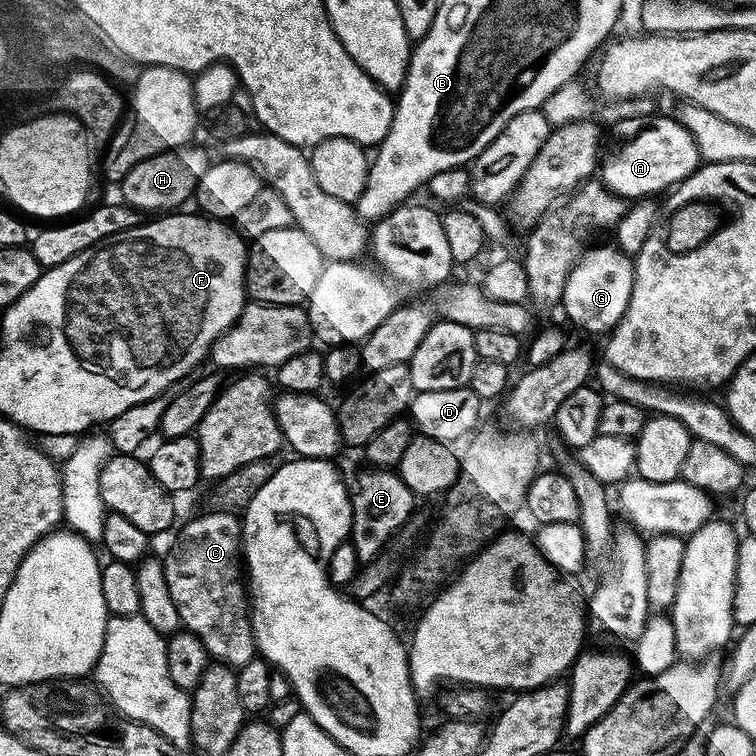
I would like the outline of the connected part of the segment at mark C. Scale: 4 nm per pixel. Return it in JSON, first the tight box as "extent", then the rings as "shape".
{"extent":[163,510,258,670],"shape":[[[208,510],[205,513],[181,530],[168,556],[163,557],[166,586],[170,586],[170,598],[174,598],[174,606],[178,606],[181,625],[198,637],[213,661],[239,670],[258,656],[252,633],[250,600],[242,579],[242,524],[231,511]]]}

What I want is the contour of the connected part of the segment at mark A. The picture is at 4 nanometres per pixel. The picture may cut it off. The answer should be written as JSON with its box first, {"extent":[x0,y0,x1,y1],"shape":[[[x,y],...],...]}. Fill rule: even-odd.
{"extent":[600,117,701,200],"shape":[[[634,117],[615,123],[616,134],[624,144],[610,153],[600,166],[600,181],[616,196],[639,200],[669,191],[696,171],[701,164],[697,143],[675,117]]]}

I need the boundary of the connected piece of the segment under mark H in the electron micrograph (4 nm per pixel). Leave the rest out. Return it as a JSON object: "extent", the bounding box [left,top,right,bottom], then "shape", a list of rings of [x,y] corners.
{"extent":[118,147,210,214],"shape":[[[192,147],[173,148],[170,152],[138,162],[126,178],[118,181],[119,199],[141,214],[172,214],[183,209],[187,205],[184,203],[195,197],[198,182],[202,182],[202,174],[206,174],[210,163],[206,149]]]}

